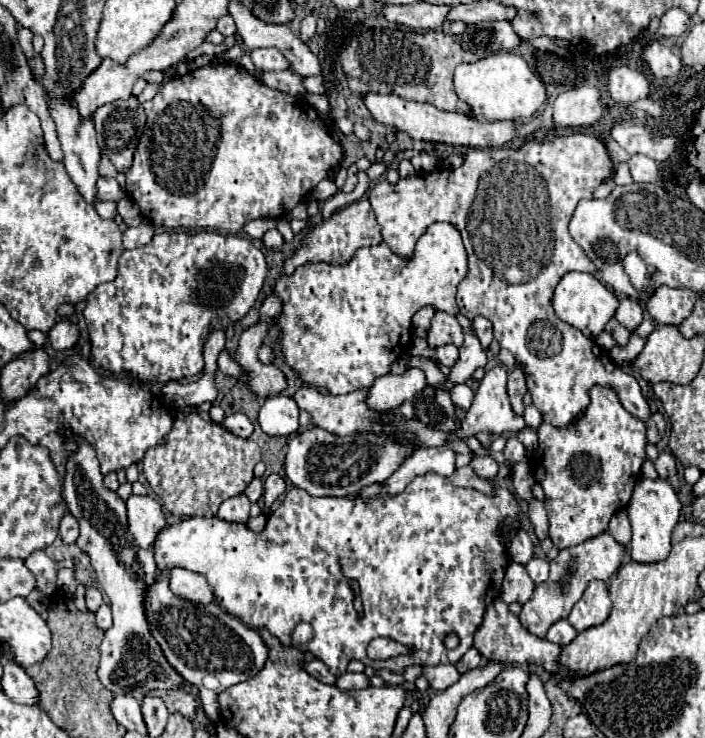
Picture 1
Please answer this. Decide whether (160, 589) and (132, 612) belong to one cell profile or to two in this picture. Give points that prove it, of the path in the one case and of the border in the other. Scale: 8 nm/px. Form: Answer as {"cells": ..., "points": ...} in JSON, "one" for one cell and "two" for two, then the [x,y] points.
{"cells":"two","points":[[159,570],[155,576],[155,581],[151,582],[150,586],[147,586],[143,594],[143,612],[145,613],[151,636],[158,642],[166,656]]}

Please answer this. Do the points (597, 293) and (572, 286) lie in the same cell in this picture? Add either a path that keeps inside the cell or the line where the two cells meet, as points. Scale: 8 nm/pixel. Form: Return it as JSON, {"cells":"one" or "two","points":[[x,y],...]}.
{"cells":"one","points":[[584,294]]}

